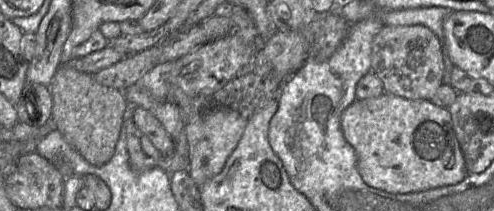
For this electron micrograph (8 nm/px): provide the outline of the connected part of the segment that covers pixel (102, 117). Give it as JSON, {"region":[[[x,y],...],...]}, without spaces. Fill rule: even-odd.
{"region":[[[61,65],[48,89],[52,95],[51,118],[64,140],[88,163],[102,166],[112,158],[124,122],[127,101],[123,92],[98,84],[94,76]]]}

